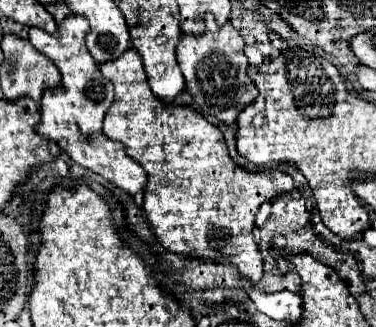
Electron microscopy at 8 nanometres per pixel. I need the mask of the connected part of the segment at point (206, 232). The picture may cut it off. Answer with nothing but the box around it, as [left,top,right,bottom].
[99,50,293,284]

